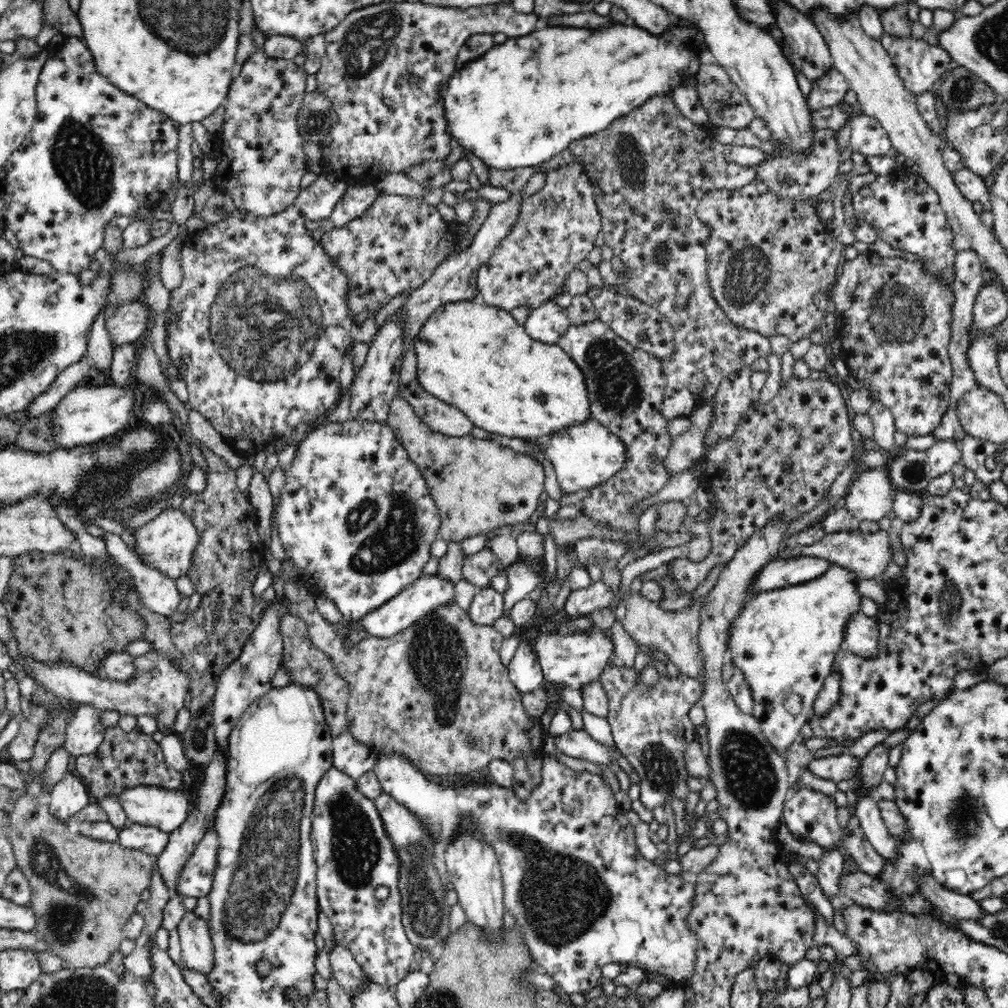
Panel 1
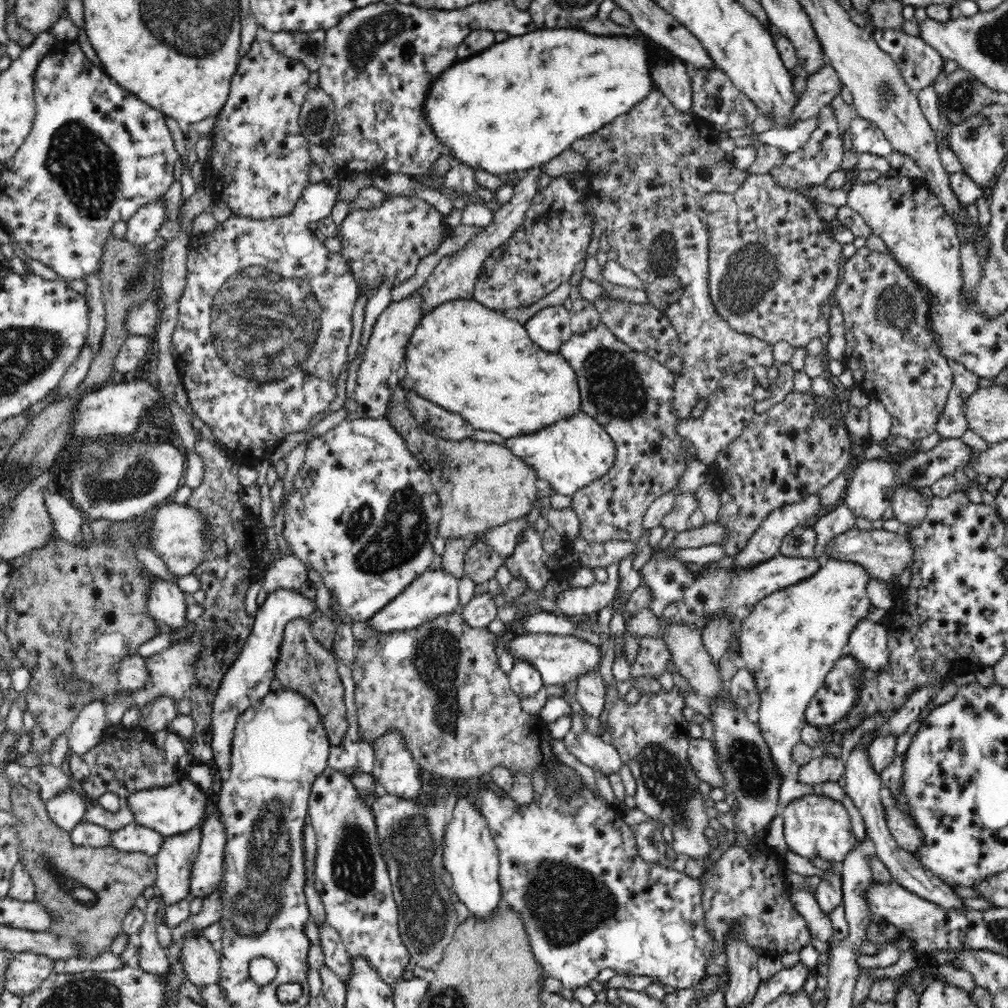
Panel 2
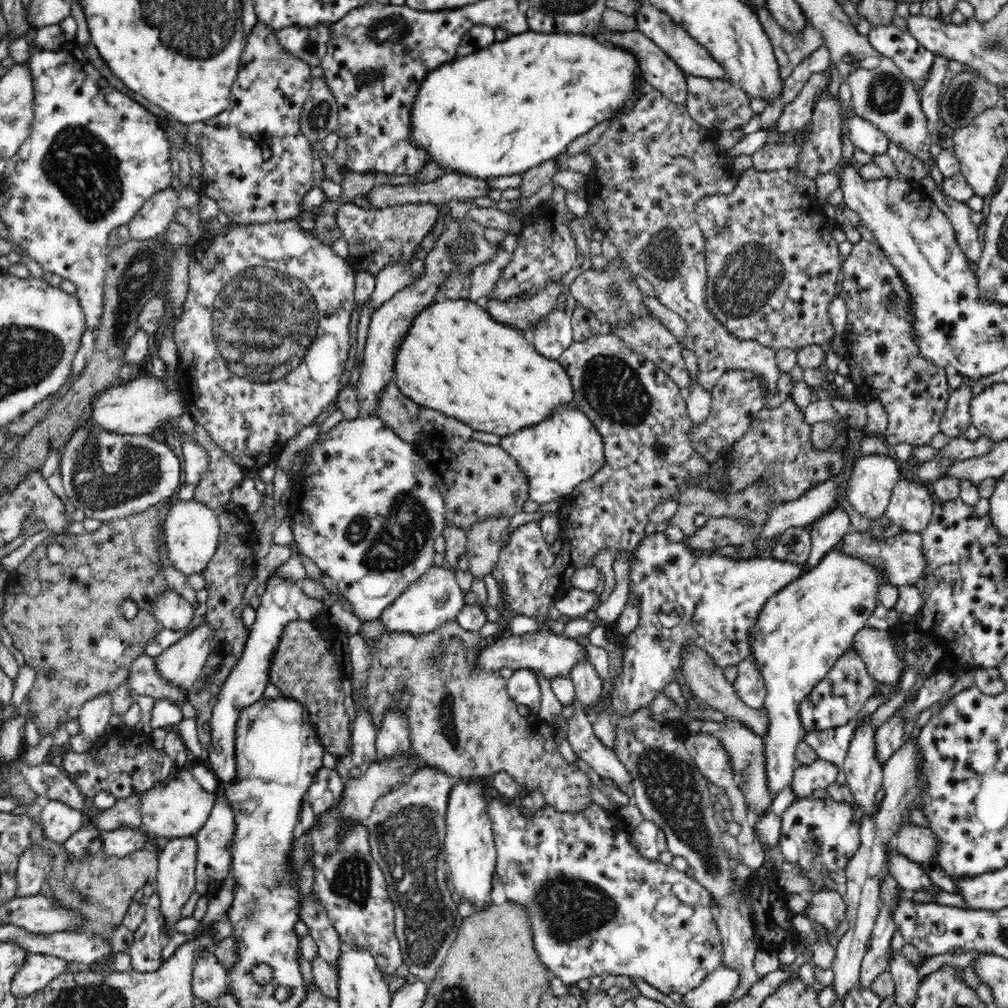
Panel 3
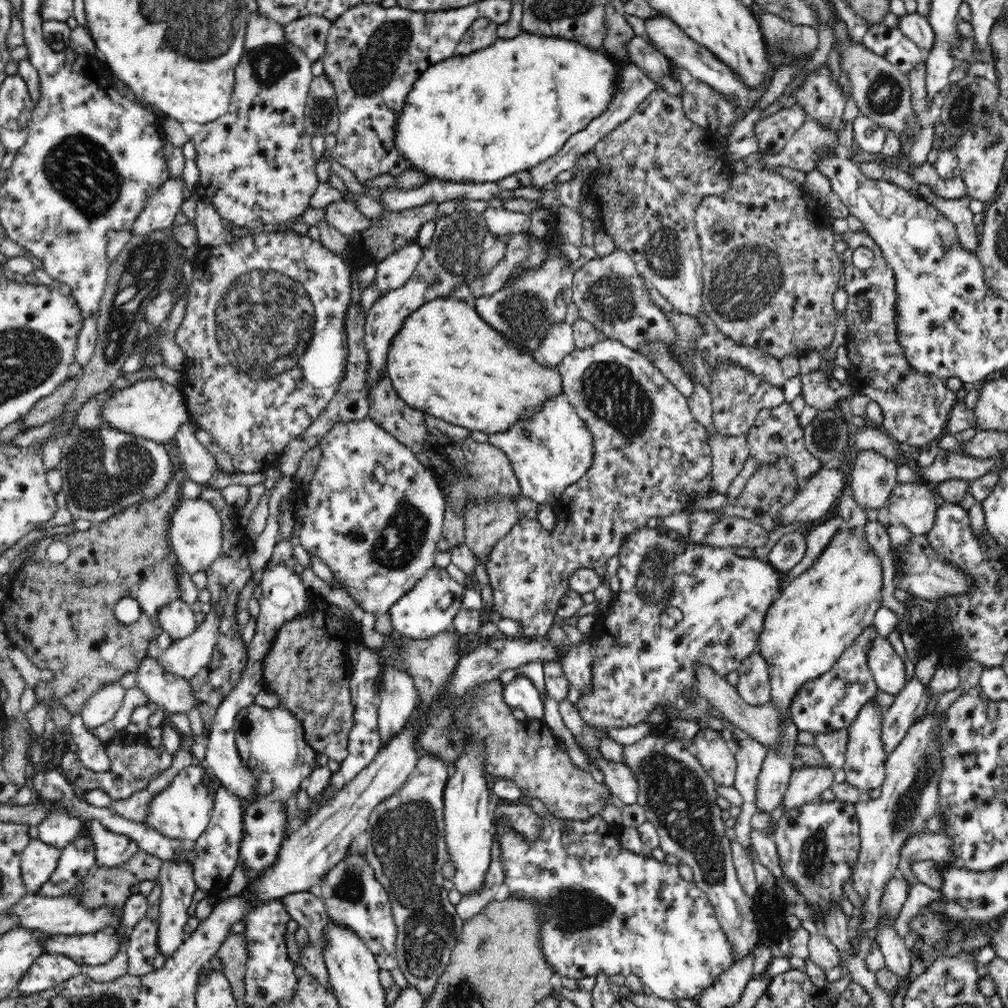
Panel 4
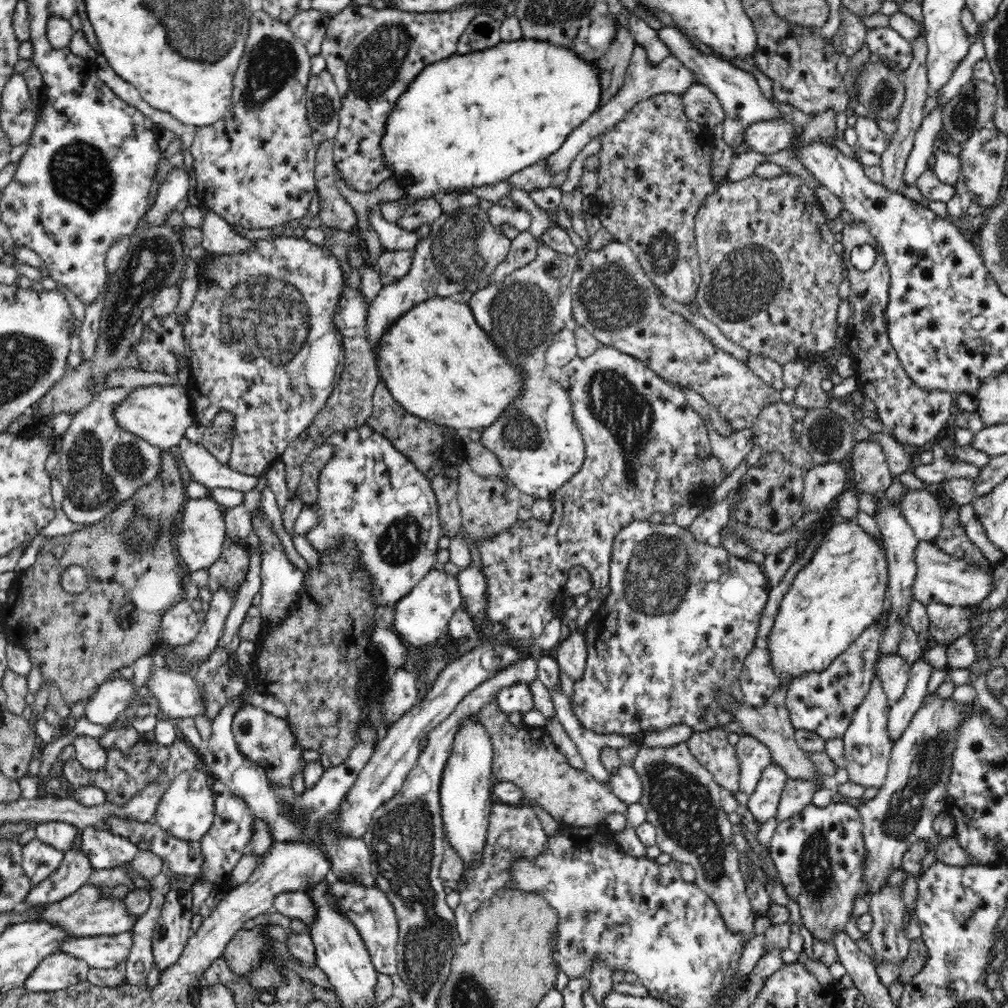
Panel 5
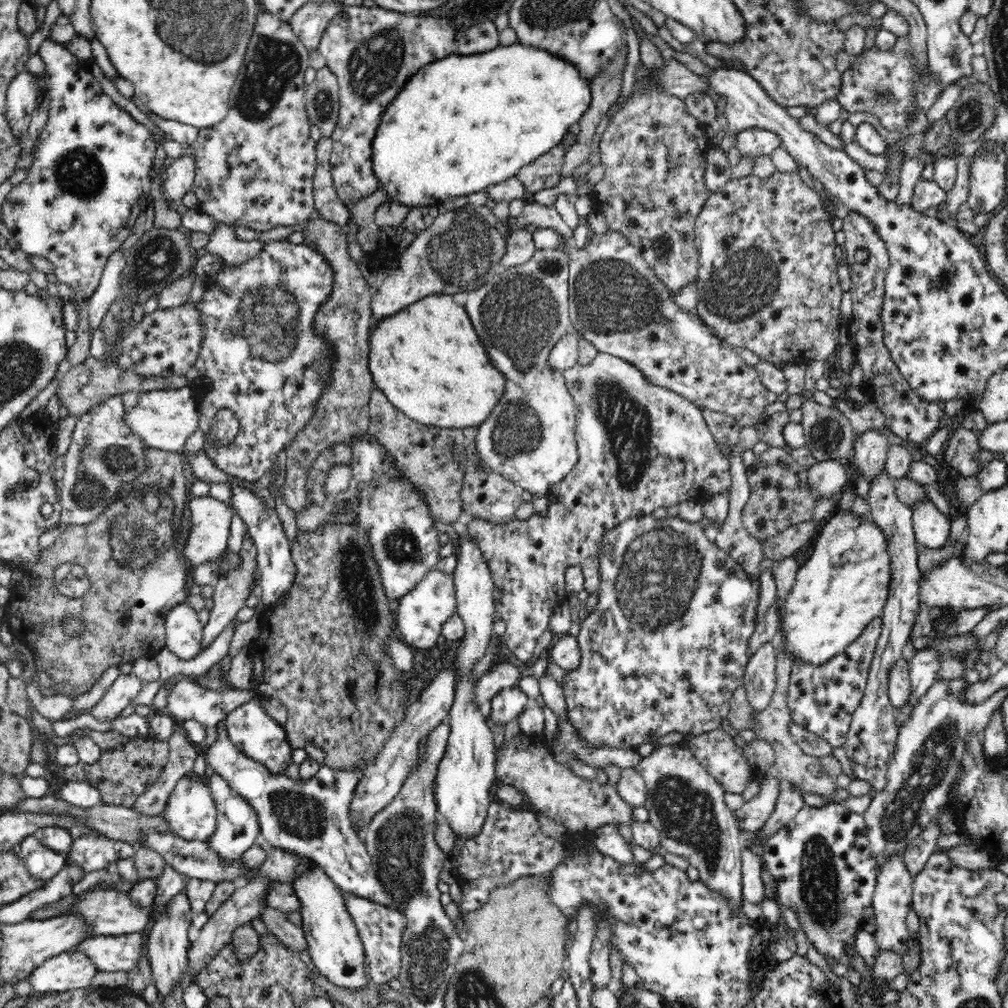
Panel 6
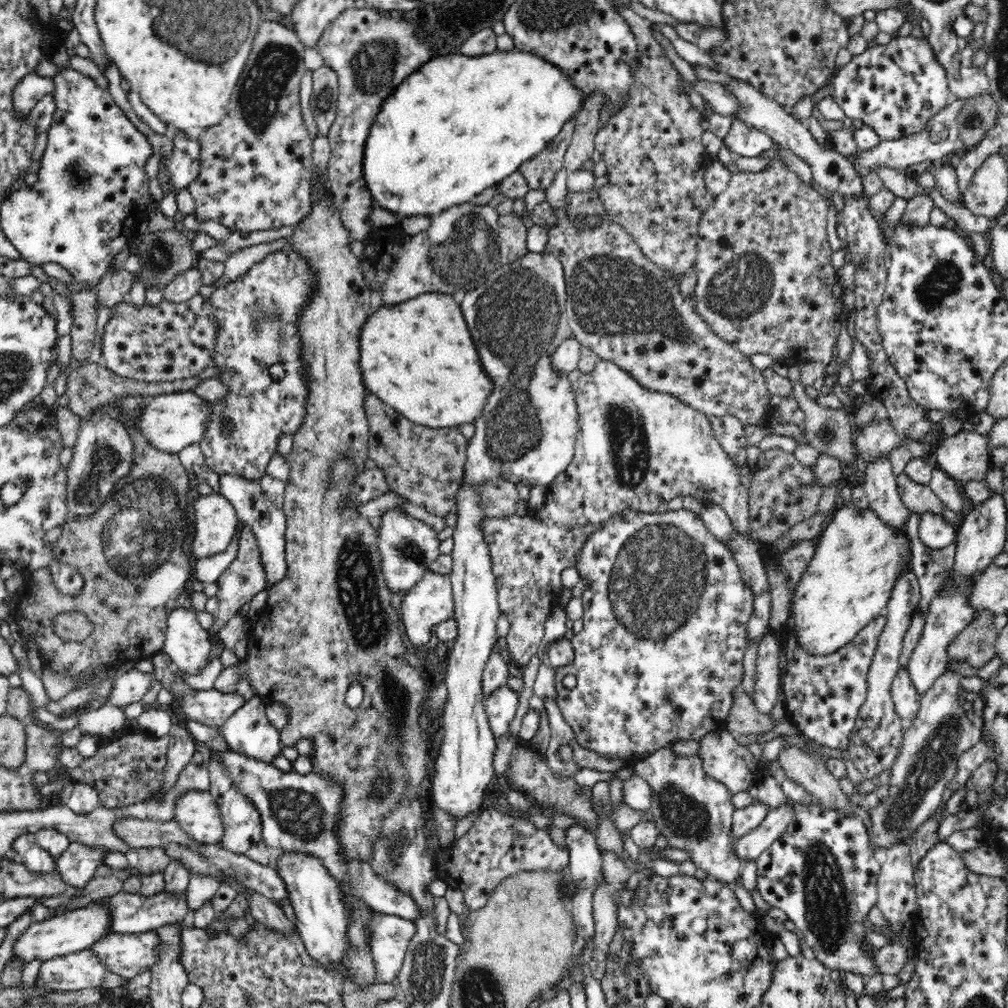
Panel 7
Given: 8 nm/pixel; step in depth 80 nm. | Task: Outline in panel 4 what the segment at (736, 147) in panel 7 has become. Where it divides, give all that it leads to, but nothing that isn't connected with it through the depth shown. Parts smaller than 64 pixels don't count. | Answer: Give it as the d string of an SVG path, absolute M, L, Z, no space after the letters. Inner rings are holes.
M796 103L790 109L782 109L776 112L776 114L756 122L753 129L753 137L758 141L758 151L761 153L778 154L807 119L808 115L804 113L804 109Z

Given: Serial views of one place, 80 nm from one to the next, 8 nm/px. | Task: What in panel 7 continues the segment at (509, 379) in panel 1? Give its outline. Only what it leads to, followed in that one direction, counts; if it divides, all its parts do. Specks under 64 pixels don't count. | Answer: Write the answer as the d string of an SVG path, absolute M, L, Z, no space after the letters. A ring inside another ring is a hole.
M424 293L395 305L378 306L363 322L360 335L360 366L368 392L402 413L414 424L433 429L473 423L492 392L492 382L482 372L478 352L459 304L451 294Z

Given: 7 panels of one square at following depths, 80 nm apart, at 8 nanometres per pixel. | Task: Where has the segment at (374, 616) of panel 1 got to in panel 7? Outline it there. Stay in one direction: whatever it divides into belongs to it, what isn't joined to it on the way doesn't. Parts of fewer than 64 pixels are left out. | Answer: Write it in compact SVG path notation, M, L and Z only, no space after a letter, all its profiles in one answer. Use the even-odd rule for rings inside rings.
M429 570L418 584L404 595L404 600L398 609L402 628L406 631L407 640L412 648L427 644L435 626L439 622L453 618L455 603L449 575Z

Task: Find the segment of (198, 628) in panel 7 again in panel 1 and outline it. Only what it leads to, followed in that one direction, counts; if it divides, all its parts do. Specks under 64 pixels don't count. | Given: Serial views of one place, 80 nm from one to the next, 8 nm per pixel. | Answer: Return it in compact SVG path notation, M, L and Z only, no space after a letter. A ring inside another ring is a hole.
M106 533L101 538L112 558L128 569L142 604L160 616L172 618L183 599L176 582L158 569L144 564L133 551L126 549L124 541L116 534Z

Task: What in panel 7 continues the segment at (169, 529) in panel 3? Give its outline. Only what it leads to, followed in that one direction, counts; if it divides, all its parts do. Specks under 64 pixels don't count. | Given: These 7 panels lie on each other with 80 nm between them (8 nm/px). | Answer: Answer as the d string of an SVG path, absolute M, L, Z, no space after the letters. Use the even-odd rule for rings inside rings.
M212 493L200 496L194 502L196 534L192 552L196 559L224 552L236 530L241 527L234 505L225 497Z

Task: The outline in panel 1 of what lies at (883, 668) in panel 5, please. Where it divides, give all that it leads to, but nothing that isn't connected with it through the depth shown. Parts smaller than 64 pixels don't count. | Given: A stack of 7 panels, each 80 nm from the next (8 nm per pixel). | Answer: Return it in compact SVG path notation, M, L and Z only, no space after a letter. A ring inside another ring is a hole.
M861 610L846 624L843 648L862 658L874 658L878 652L878 623Z

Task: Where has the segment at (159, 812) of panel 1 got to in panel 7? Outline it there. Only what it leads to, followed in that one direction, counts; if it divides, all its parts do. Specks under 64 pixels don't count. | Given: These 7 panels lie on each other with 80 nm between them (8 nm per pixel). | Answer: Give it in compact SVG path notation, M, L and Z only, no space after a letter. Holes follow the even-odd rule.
M206 790L184 792L176 800L174 821L195 841L216 844L222 840L222 815L213 795Z

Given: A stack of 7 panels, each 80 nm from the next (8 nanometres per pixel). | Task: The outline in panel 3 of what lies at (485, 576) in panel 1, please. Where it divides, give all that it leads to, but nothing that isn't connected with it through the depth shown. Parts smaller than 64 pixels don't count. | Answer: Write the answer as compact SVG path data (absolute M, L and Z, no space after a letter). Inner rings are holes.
M486 518L470 526L467 534L465 554L468 571L472 576L483 579L496 566L500 549L500 536L508 529L510 518Z

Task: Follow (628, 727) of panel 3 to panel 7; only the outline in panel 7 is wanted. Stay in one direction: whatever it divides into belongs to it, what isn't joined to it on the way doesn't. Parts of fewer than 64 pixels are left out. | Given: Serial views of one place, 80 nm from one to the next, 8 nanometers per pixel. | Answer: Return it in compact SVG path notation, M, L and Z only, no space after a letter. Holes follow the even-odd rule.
M670 746L656 750L642 760L632 765L634 772L643 778L652 789L650 814L659 830L662 844L674 849L685 850L690 853L690 860L696 868L702 868L707 876L715 881L722 881L735 888L736 879L741 876L742 862L734 852L736 840L733 840L732 821L737 809L732 803L733 794L721 782L706 774L702 759L699 756L676 756Z

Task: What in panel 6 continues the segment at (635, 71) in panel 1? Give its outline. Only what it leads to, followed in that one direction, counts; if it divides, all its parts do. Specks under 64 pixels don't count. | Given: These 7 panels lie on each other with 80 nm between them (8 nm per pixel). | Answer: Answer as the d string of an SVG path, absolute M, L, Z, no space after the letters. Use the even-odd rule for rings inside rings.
M519 43L511 46L499 45L497 48L478 54L452 54L446 58L436 59L434 62L423 66L406 81L402 90L399 90L399 93L395 96L396 98L388 104L386 112L382 114L371 146L371 154L373 154L371 165L379 189L387 194L387 202L401 202L410 209L416 208L416 206L435 206L437 214L442 214L441 207L446 200L484 191L484 188L488 188L488 186L512 178L512 176L518 174L523 166L534 162L539 156L546 154L547 150L555 147L570 127L575 129L578 120L590 108L590 102L592 102L590 83L592 81L588 82L585 78L582 78L578 69L567 60L554 57L548 51Z

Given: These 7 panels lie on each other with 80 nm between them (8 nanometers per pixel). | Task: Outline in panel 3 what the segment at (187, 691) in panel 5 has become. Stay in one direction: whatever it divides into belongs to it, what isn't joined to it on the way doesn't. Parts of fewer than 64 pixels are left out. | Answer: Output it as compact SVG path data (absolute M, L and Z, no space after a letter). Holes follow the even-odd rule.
M146 654L134 658L126 682L128 690L136 695L152 696L155 700L167 698L176 706L182 706L189 699L186 691L168 683L158 675L154 659Z

